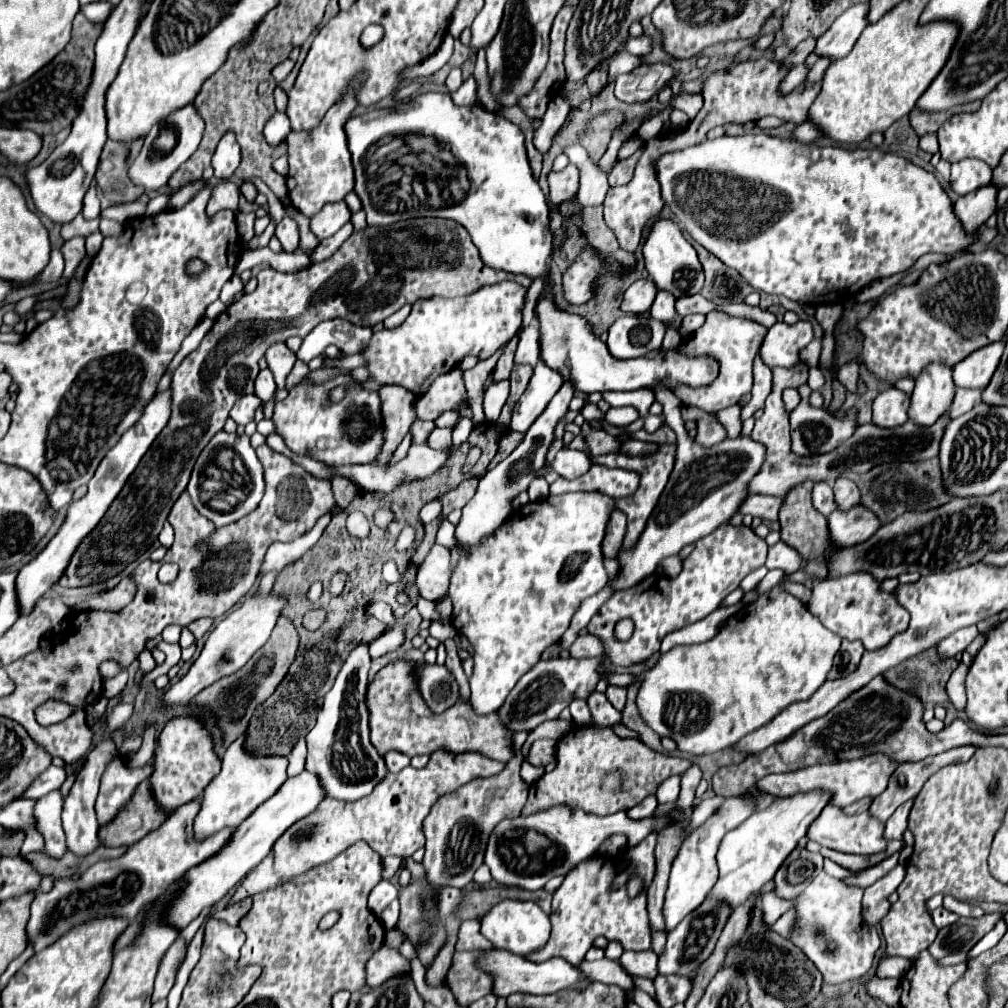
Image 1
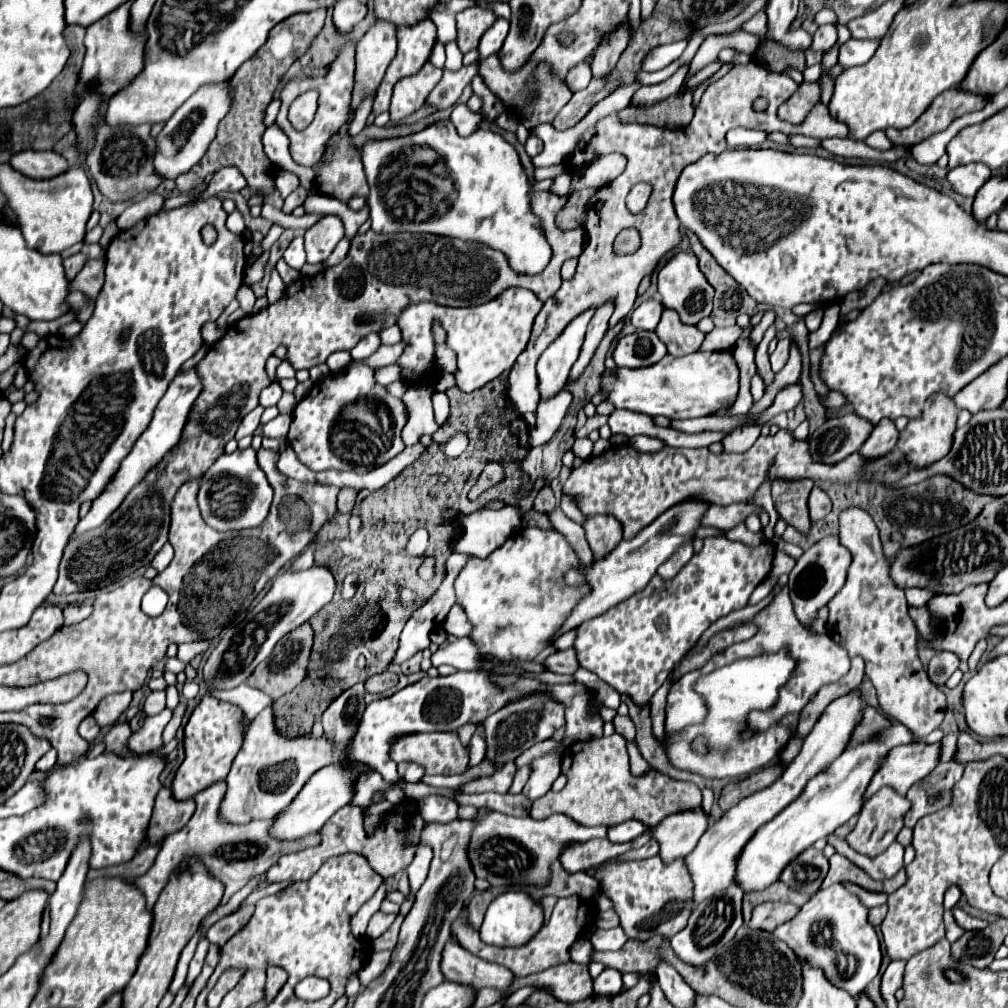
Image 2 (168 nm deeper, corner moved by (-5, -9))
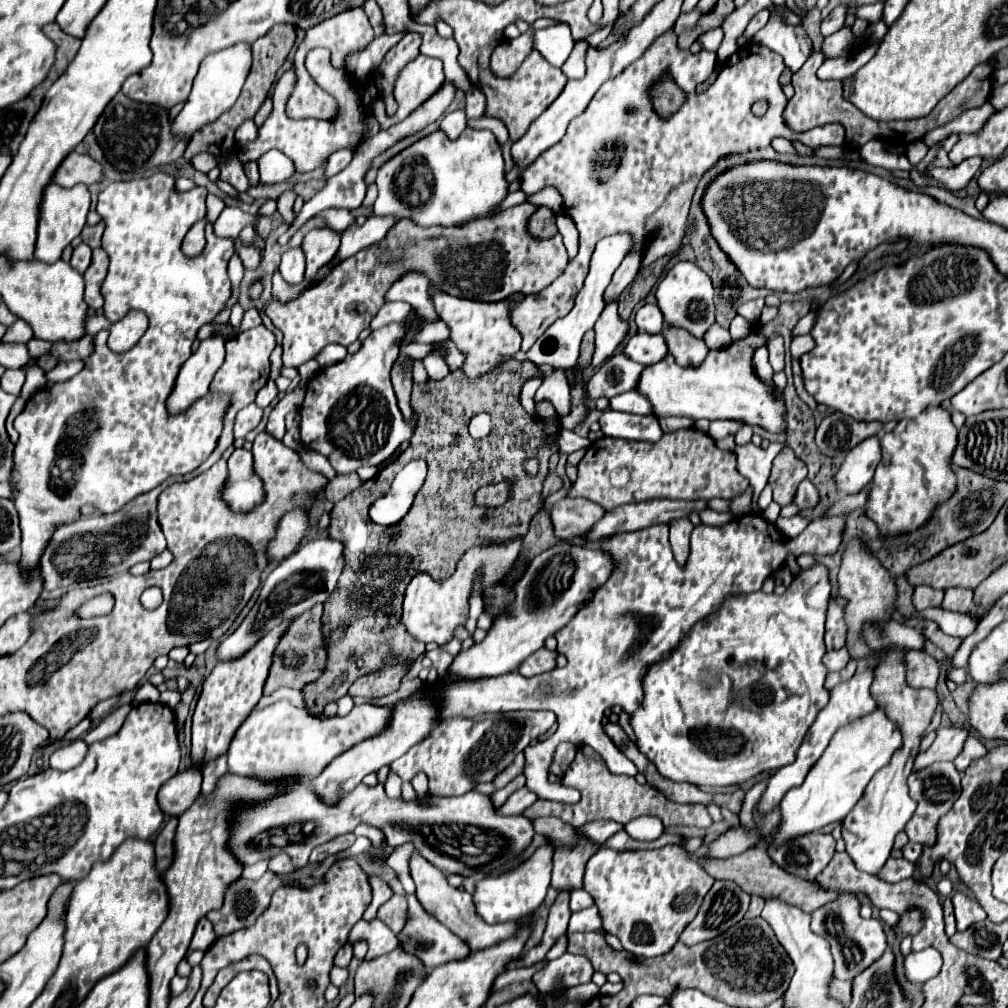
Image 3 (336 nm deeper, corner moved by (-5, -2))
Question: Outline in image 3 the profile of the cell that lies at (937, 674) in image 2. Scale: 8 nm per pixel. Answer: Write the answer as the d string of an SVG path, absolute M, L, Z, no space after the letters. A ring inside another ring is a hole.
M925 651L907 653L907 681L913 687L931 687L935 689L941 675L941 663Z

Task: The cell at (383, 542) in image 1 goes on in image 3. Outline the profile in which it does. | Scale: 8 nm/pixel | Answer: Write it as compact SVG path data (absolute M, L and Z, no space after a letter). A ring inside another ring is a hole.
M511 359L505 361L499 371L493 371L483 379L471 381L461 371L453 371L441 381L429 381L425 385L427 389L413 387L411 403L421 417L417 425L421 429L417 431L429 431L431 435L419 437L413 431L411 445L395 459L395 473L415 459L415 439L425 449L425 459L431 463L425 485L417 493L409 515L395 525L377 525L371 521L369 507L375 499L383 497L389 491L389 483L393 481L393 473L385 475L385 471L365 481L359 489L333 505L329 537L345 543L343 529L355 529L355 525L349 525L353 523L351 519L365 519L365 541L353 539L351 545L355 547L349 547L347 541L343 577L339 579L335 595L331 595L331 599L327 599L325 603L323 637L327 645L327 663L323 675L301 689L309 713L321 713L327 703L337 701L347 693L349 685L361 675L361 671L355 667L357 657L365 659L363 673L371 673L385 667L387 663L409 665L425 653L419 651L421 645L411 639L411 635L407 635L405 627L399 621L403 591L407 583L415 577L415 563L417 573L429 573L433 579L447 579L447 575L451 575L453 571L455 559L459 559L461 551L465 551L467 547L501 543L515 535L527 533L533 515L539 511L539 507L543 507L543 499L539 495L547 477L547 459L551 457L551 453L557 451L555 445L545 445L543 437L559 433L557 423L547 425L541 419L527 415L519 403L519 391L523 383L533 375L537 375L537 367L531 361ZM479 411L487 411L493 419L493 431L483 441L475 441L467 431L469 419ZM455 431L461 435L459 443L453 441ZM531 457L539 461L537 475L529 475L525 471L525 461ZM509 477L513 479L513 491L509 501L501 507L491 509L489 519L483 521L481 517L485 513L485 507L473 503L473 493L481 485L499 483ZM421 513L431 515L425 517ZM341 671L347 671L349 679L345 685L333 687L333 679Z

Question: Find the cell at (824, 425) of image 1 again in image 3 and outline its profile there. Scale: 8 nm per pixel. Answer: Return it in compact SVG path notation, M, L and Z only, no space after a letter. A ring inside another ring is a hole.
M839 411L827 415L817 427L815 443L823 455L843 459L857 443L871 435L879 435L883 423L875 421L855 421Z

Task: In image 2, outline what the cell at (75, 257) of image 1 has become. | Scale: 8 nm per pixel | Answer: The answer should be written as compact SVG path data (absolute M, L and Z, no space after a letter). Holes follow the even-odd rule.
M89 260L83 270L71 280L71 290L81 290L87 300L95 300L99 294L99 288L103 288L105 282L105 260Z

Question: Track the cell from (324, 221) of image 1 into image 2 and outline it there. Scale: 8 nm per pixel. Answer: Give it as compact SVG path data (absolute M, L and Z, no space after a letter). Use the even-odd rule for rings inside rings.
M325 216L305 232L307 264L321 264L329 258L337 242L343 238L343 222L337 216Z

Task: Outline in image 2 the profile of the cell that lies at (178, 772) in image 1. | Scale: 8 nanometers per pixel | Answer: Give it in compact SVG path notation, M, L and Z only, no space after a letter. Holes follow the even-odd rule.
M209 692L203 696L199 706L193 710L187 726L185 726L185 760L181 768L175 774L173 780L173 794L175 798L193 798L201 790L205 790L209 784L217 780L225 780L231 768L231 762L235 754L241 748L245 734L245 722L243 712L239 706L227 704L211 696Z

